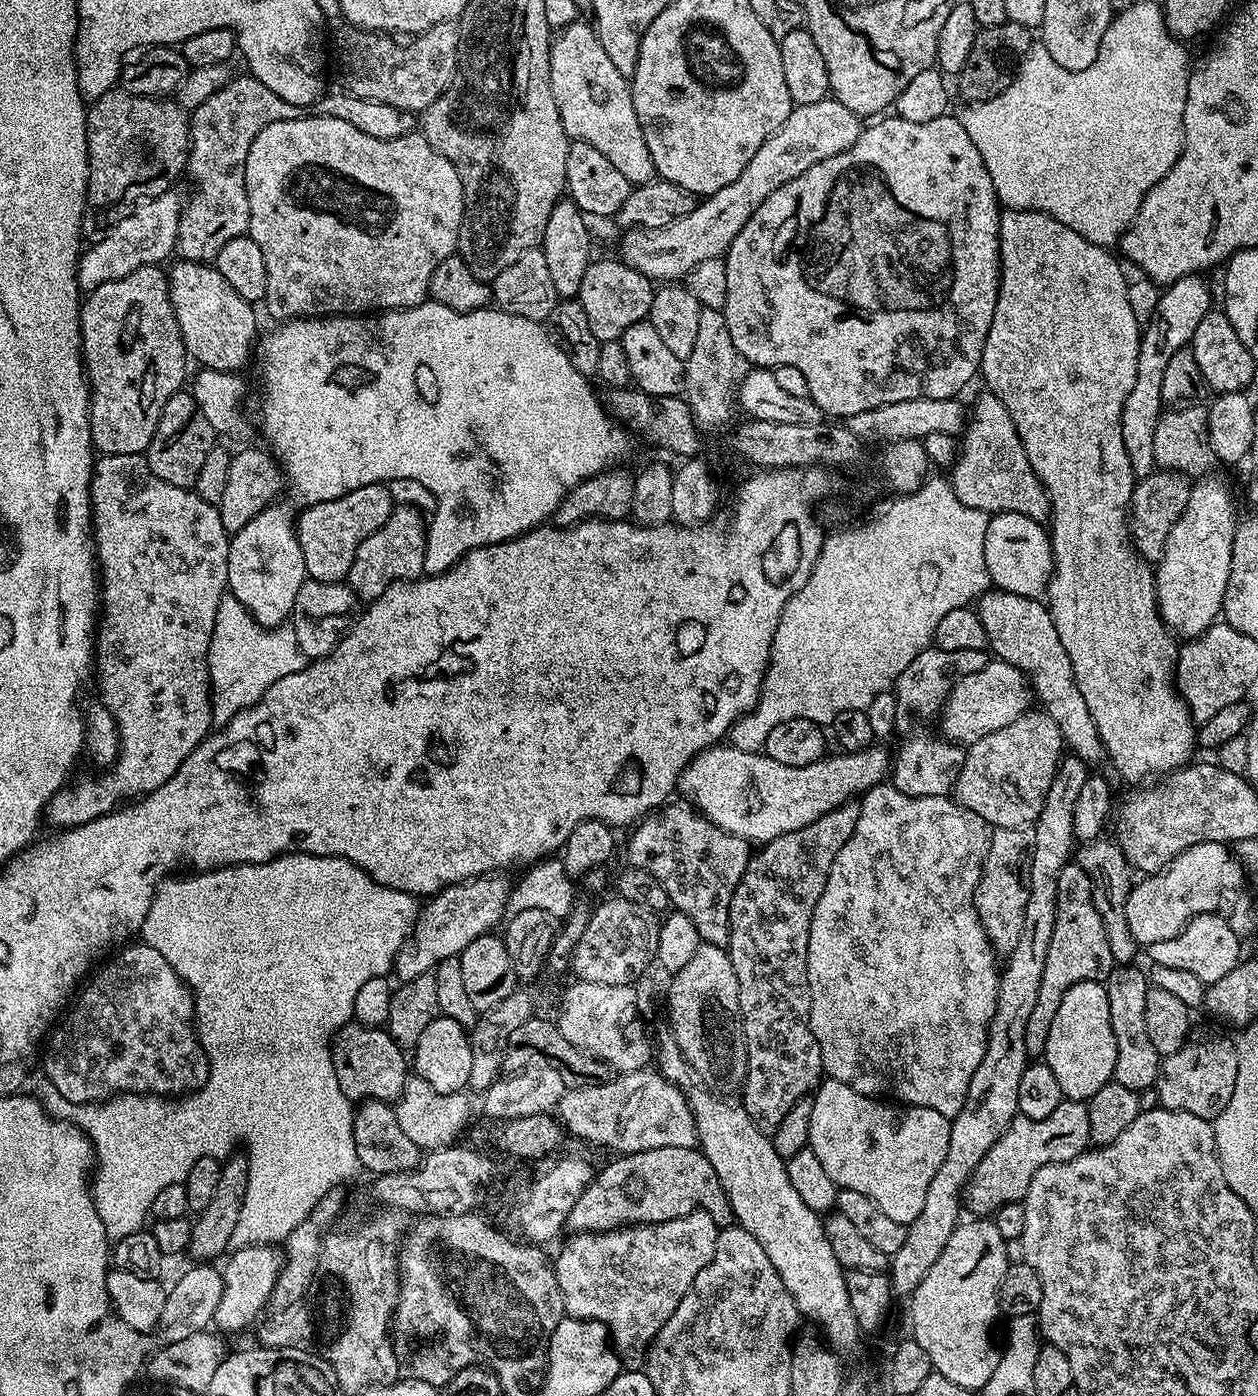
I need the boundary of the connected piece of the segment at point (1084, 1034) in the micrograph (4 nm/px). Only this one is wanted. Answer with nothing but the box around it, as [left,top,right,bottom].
[1042,981,1116,1102]

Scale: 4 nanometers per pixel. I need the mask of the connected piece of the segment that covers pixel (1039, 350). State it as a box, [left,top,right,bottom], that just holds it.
[980,208,1198,782]

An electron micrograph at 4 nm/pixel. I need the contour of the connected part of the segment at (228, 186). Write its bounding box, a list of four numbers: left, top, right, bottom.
[176,74,302,262]

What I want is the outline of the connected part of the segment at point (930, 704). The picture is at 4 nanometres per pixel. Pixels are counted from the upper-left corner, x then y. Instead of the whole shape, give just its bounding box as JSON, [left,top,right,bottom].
[890,646,990,798]

